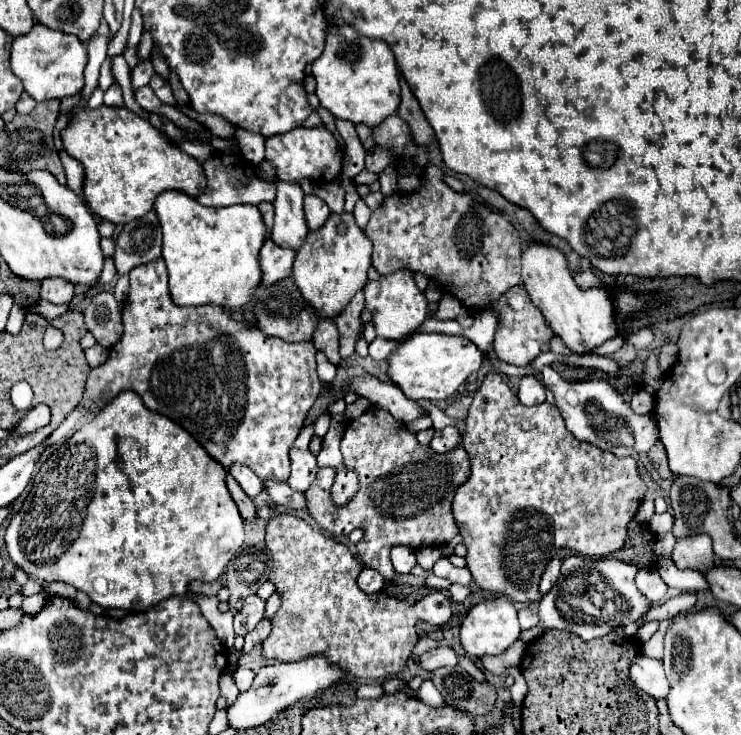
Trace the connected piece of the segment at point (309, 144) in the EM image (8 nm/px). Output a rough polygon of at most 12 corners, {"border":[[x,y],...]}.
{"border":[[324,126],[266,138],[276,178],[332,182],[338,138]]}

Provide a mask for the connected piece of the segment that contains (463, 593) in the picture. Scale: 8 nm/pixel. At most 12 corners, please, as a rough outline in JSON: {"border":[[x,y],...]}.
{"border":[[452,584],[448,594],[454,602],[462,602],[470,596],[470,588]]}

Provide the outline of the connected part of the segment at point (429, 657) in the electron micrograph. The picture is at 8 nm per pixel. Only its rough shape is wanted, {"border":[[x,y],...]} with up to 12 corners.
{"border":[[450,646],[420,656],[420,666],[434,672],[456,666],[458,652]]}

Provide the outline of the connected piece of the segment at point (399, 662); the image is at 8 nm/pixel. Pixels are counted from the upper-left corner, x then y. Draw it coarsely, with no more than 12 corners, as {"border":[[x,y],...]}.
{"border":[[294,514],[266,524],[280,594],[262,658],[404,670],[450,598],[364,594],[364,564]]}

